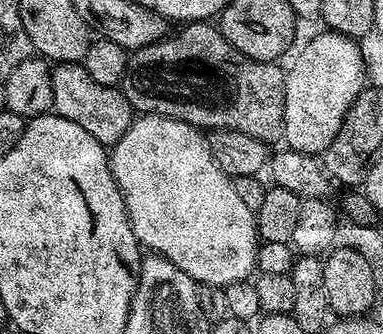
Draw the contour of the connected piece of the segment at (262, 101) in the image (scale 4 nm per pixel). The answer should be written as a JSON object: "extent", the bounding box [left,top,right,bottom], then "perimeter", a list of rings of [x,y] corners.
{"extent":[121,22,287,142],"perimeter":[[[187,22],[179,28],[172,31],[165,38],[161,38],[157,42],[153,42],[144,48],[136,48],[127,57],[127,73],[123,79],[121,90],[125,94],[125,98],[131,103],[132,109],[139,114],[154,114],[156,116],[172,116],[178,120],[184,120],[187,124],[200,130],[214,130],[216,128],[224,128],[225,130],[237,130],[241,134],[249,134],[253,138],[264,142],[272,142],[271,140],[279,140],[283,135],[283,123],[285,122],[285,92],[287,90],[287,78],[284,69],[279,69],[278,63],[270,60],[254,60],[245,54],[241,54],[241,50],[237,50],[230,42],[223,37],[223,33],[218,27],[211,22]]]}

